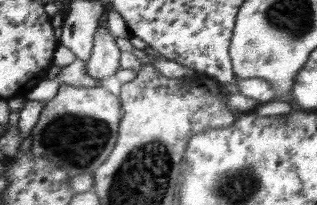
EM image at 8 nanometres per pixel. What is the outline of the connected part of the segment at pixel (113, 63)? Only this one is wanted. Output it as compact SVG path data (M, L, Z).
M99 26L94 33L94 44L88 62L85 63L86 73L100 82L110 78L121 69L122 51L116 45L116 38L108 27Z

